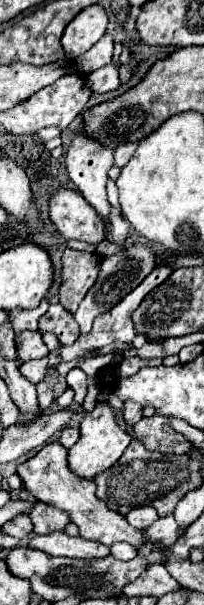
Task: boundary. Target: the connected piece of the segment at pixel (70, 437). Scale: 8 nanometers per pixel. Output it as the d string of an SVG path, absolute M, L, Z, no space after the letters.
M66 427L66 429L62 429L60 443L62 443L66 449L70 449L70 447L78 441L78 437L80 437L80 431L78 431L78 429L74 429L74 427Z

